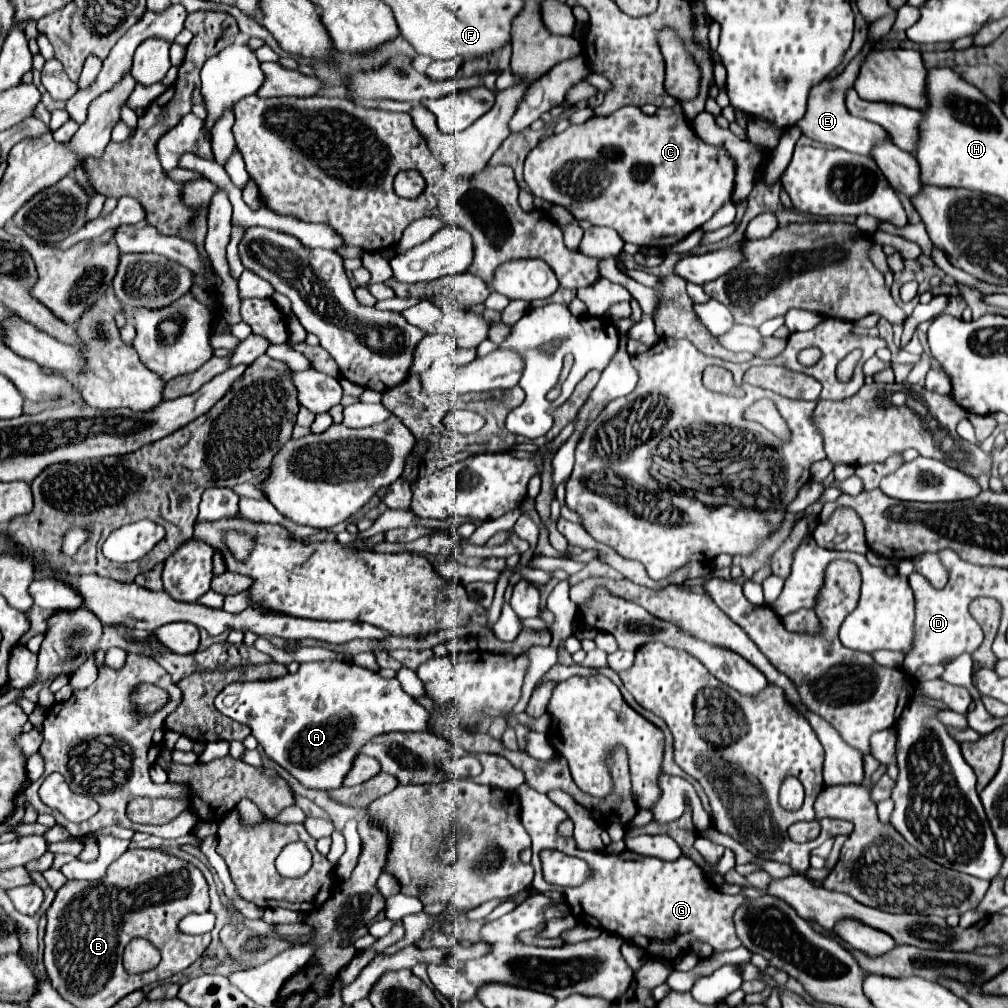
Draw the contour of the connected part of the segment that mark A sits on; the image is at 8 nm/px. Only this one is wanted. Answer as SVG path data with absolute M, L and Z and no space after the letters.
M304 662L296 674L286 674L270 680L232 682L216 698L216 710L236 722L248 724L252 736L264 748L266 756L288 770L302 786L332 790L344 784L346 774L352 770L360 748L374 736L384 732L418 732L426 730L428 710L408 696L396 678L382 678L378 672L366 670L352 662Z

